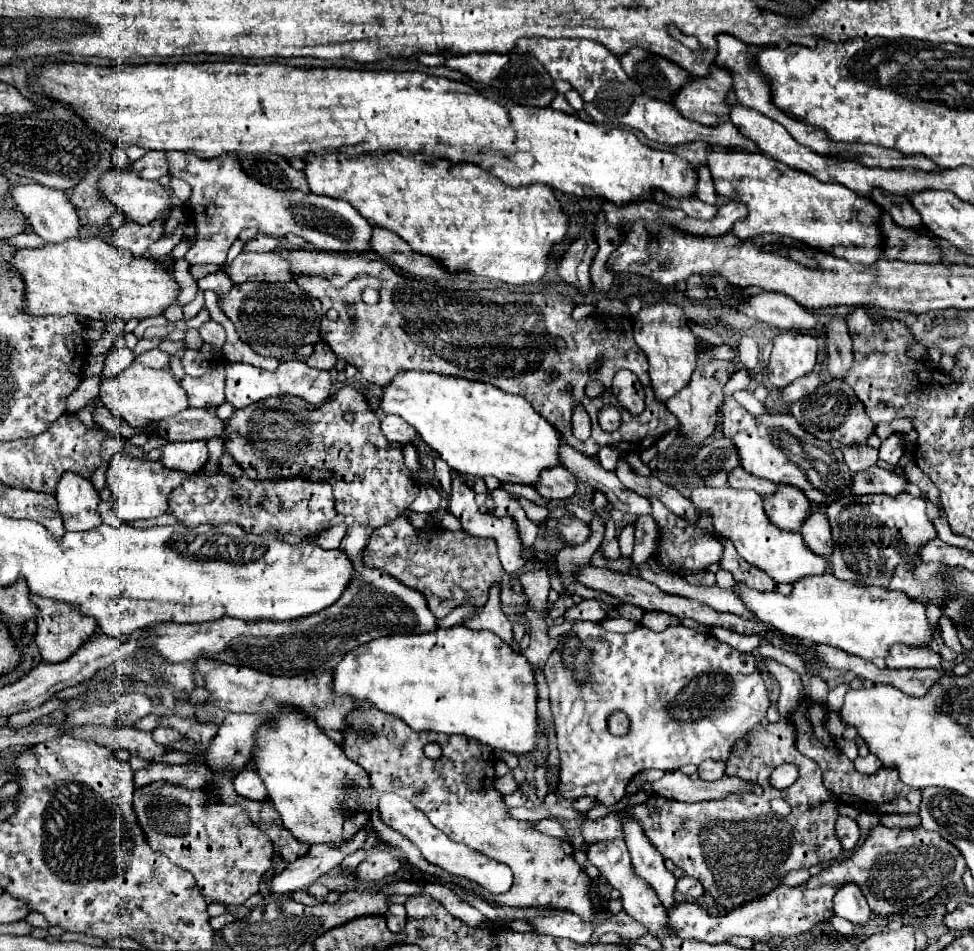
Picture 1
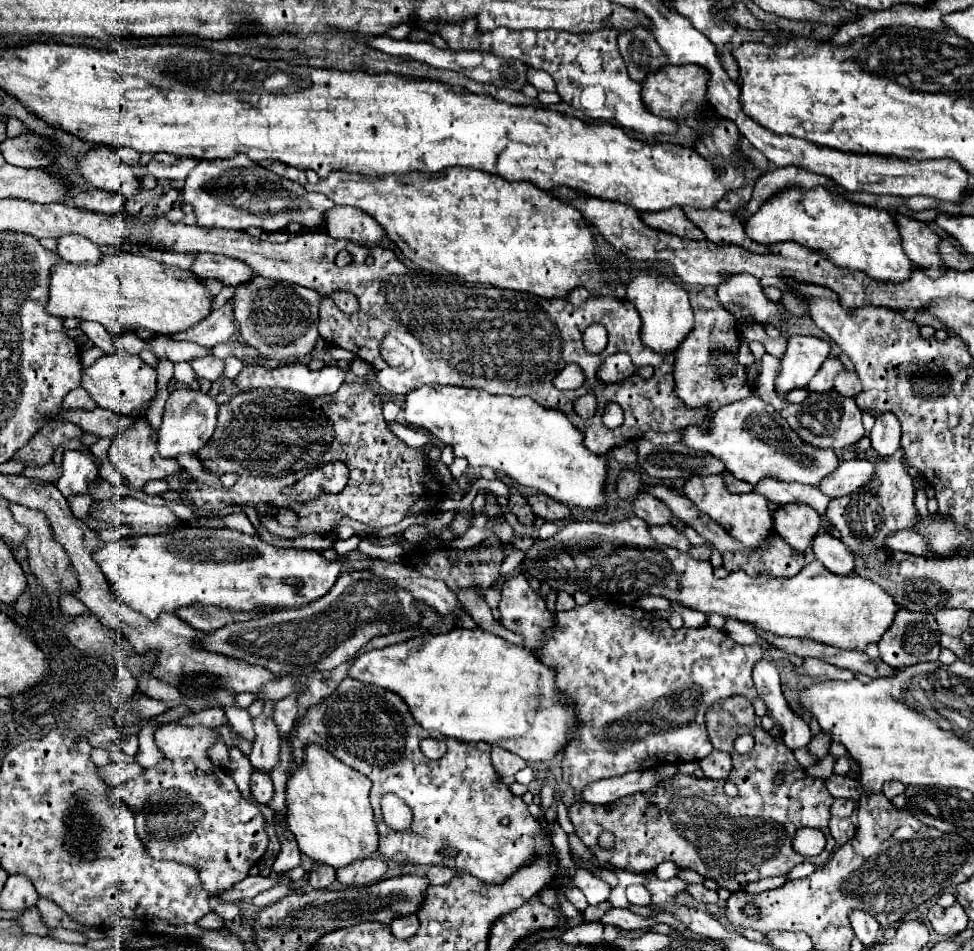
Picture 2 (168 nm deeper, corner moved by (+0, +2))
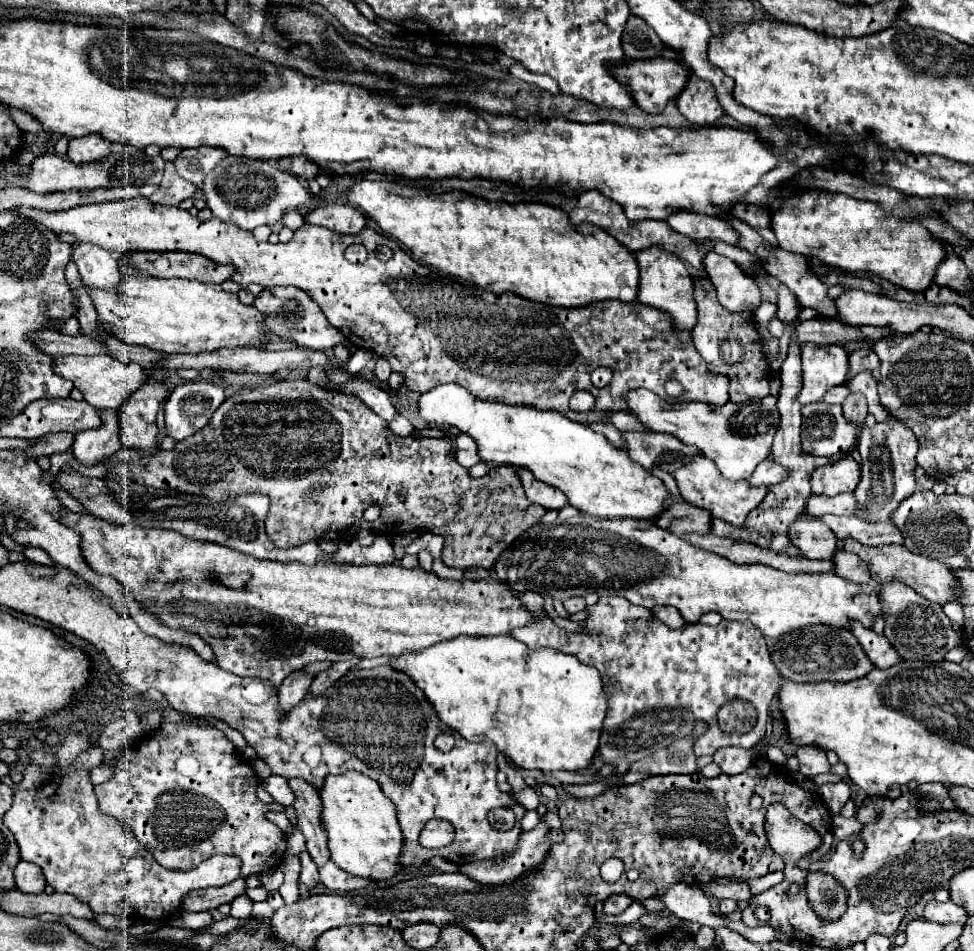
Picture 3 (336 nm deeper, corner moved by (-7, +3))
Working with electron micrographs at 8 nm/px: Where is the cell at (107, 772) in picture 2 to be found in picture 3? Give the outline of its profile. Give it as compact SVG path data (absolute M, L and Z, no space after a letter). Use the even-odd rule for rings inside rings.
M97 765L91 769L91 783L93 785L99 785L99 783L105 783L111 779L111 773L115 773L115 767L111 765Z

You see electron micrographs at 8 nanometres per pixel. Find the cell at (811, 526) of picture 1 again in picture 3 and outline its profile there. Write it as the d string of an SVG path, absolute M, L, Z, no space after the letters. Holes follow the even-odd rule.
M839 549L839 553L835 553L833 557L835 561L835 573L851 583L869 583L869 569L863 561L859 561L859 557L855 557L855 553L847 553L843 549Z

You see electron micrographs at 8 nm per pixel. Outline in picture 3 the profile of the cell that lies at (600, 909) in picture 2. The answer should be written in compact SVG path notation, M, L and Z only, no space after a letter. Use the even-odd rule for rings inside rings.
M611 895L607 901L605 901L605 913L607 915L619 915L619 913L623 913L629 905L633 903L633 899L631 897L627 897L627 895Z

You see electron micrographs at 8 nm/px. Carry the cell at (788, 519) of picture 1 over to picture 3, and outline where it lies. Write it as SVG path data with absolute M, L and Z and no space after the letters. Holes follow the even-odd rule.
M797 519L789 529L789 537L807 559L831 559L837 551L837 539L821 519Z

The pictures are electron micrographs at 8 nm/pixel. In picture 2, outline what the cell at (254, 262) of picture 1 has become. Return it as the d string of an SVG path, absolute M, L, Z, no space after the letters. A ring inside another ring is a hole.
M196 254L190 270L204 280L216 278L224 286L238 286L252 278L252 272L248 266L244 266L244 262L236 262L236 258L224 258L218 254Z

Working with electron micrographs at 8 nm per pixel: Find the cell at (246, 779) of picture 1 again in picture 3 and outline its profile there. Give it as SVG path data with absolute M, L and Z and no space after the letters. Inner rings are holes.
M271 775L265 779L265 791L281 805L291 805L293 803L293 793L287 785L287 781L279 775Z

